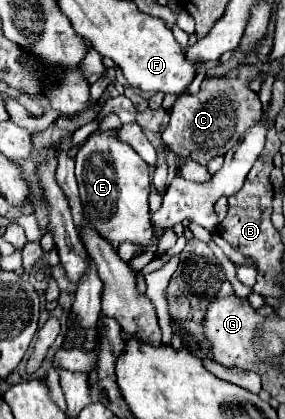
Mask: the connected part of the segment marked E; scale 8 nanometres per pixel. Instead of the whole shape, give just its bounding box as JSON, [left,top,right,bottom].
[76,132,152,248]

